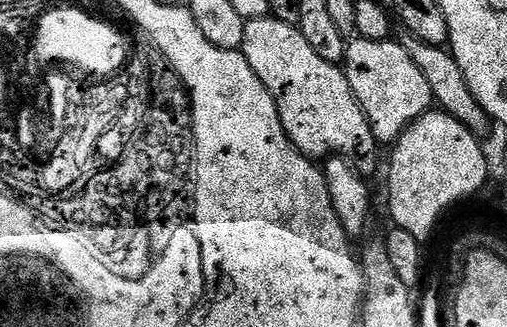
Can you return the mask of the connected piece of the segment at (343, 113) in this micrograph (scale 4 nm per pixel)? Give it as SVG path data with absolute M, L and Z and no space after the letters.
M273 16L249 19L244 28L241 52L248 60L252 72L256 72L256 76L260 76L260 84L264 84L264 88L268 88L268 92L280 112L284 132L305 158L325 160L331 156L354 156L358 150L359 159L357 158L357 161L362 163L373 156L374 149L376 149L374 135L371 134L368 120L348 84L345 69L339 63L323 60L310 47L308 40L304 40L304 36L297 26L289 26L286 22L281 22L279 18Z

